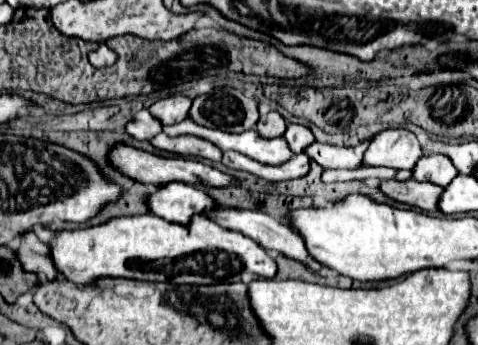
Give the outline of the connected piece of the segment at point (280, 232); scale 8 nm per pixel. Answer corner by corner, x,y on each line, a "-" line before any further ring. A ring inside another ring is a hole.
218,207
216,211
210,213
210,219
216,221
220,227
228,227
232,231
240,231
240,233
248,235
250,239
254,239
256,243
260,243
266,251
276,251
276,253
282,253
288,259
294,259
294,261
302,263
304,267
308,267
314,273
320,273
324,269
324,265
316,263
308,255
308,251
304,247
304,241
300,239
300,235
296,235
296,229
290,227
288,223
280,221
280,219
274,219
274,217
270,217
266,213
260,213
260,211
242,211
242,209
228,209
228,207

